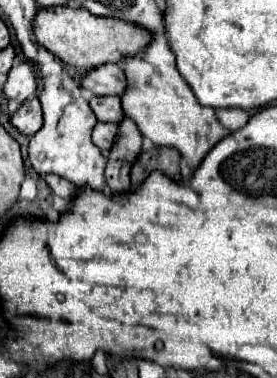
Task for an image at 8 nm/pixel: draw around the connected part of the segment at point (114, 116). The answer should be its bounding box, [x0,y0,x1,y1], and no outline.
[90,97,124,123]

